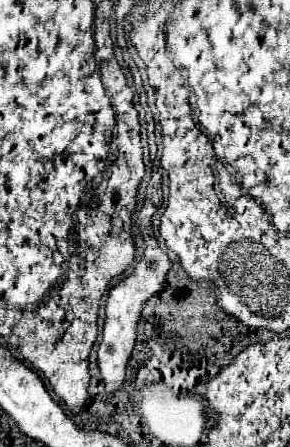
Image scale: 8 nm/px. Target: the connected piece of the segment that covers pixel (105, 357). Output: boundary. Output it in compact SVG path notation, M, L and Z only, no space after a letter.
M153 167L153 169L154 171L152 171L151 179L146 189L142 210L138 212L140 230L142 230L142 236L144 236L144 242L146 242L144 258L134 266L134 272L130 272L128 278L120 280L110 290L108 300L106 300L104 338L102 338L100 348L98 348L98 368L100 368L100 374L102 374L102 380L104 380L104 386L106 386L108 394L114 394L114 392L118 392L122 388L124 374L126 374L126 368L128 368L128 360L130 360L134 344L136 344L136 324L140 320L140 312L142 312L146 300L162 290L164 278L166 278L166 274L170 270L170 260L160 250L158 242L156 242L156 236L154 236L154 230L152 230L152 222L150 222L152 214L157 212L163 203L162 174L156 168Z

